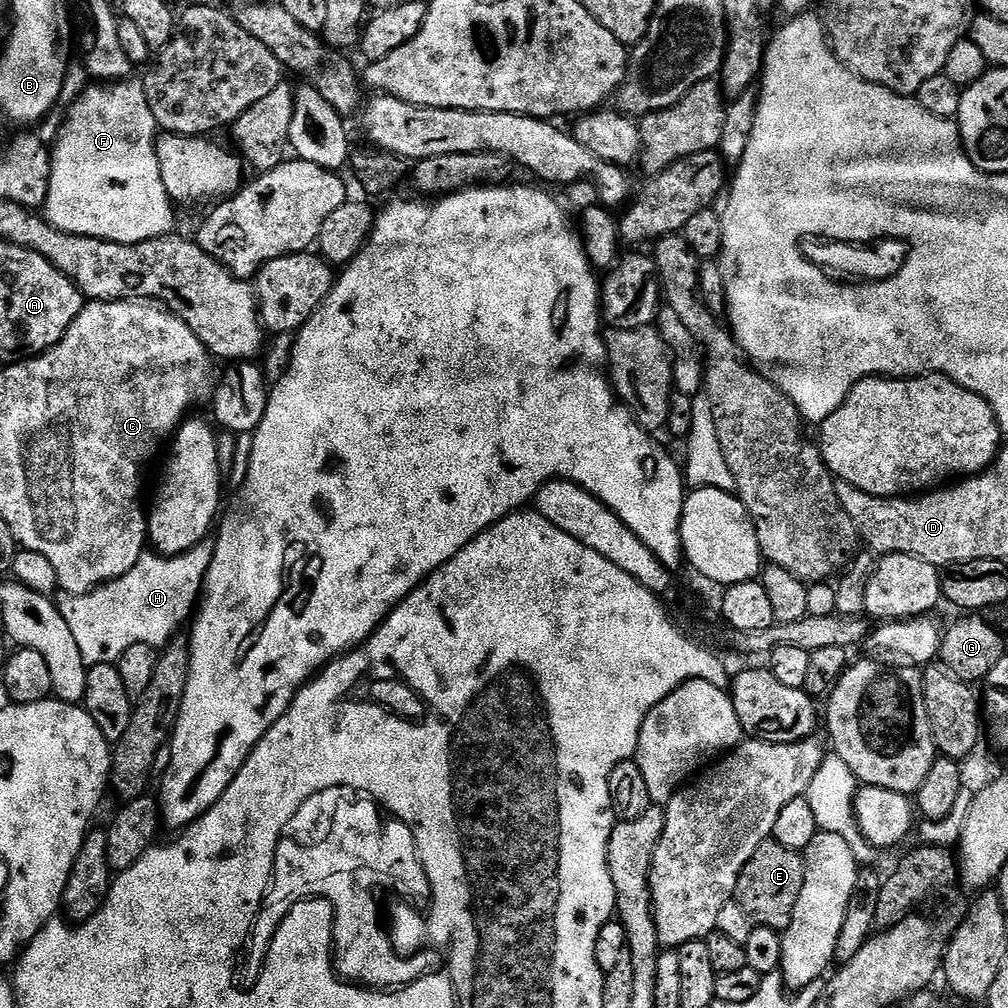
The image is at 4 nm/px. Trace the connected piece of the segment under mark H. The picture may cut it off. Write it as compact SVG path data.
M206 539L180 556L145 554L122 578L114 578L81 596L65 595L58 607L62 618L66 618L66 626L70 626L70 634L74 634L74 642L78 642L85 664L115 664L130 646L139 644L163 649L179 633L176 631L184 619L185 624L189 619L215 553L215 543Z

